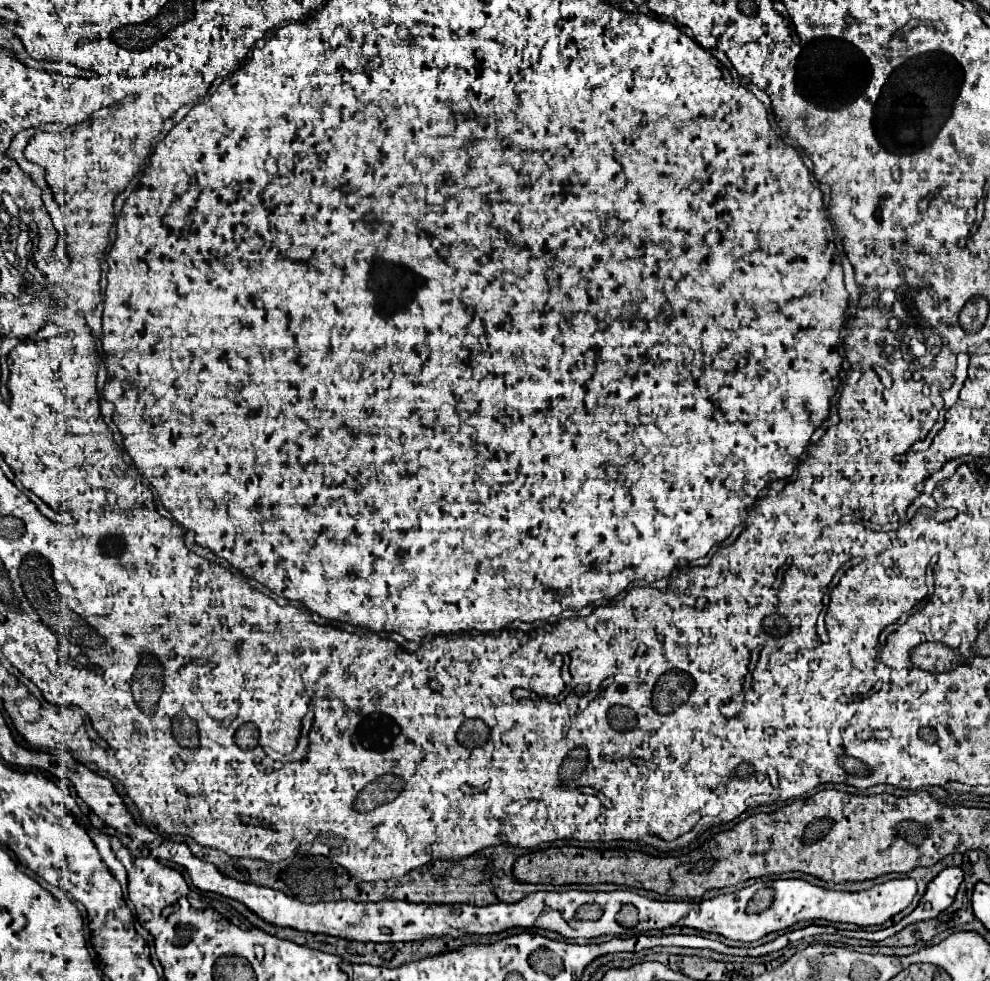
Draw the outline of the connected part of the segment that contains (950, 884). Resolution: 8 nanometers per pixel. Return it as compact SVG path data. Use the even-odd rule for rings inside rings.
M952 866L952 868L944 868L926 888L926 894L922 896L918 908L904 916L898 924L890 926L890 928L884 928L884 930L876 930L876 932L868 932L868 930L860 930L860 932L854 932L858 938L866 938L866 940L874 940L874 942L880 942L896 932L900 932L902 928L914 924L914 922L920 922L920 920L932 920L936 918L940 912L944 912L952 902L954 902L954 896L958 892L958 886L962 884L964 880L964 872L962 868L958 866Z

